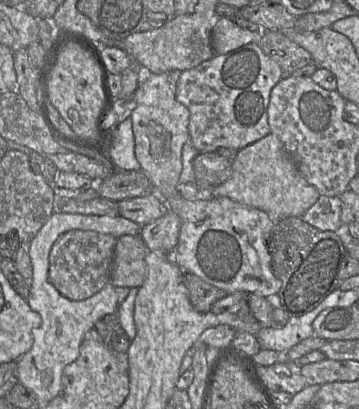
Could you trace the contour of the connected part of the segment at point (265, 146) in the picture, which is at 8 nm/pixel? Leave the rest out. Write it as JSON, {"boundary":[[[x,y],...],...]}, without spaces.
{"boundary":[[[270,132],[264,138],[242,148],[232,163],[231,177],[210,190],[210,197],[228,197],[266,212],[273,219],[303,217],[320,194],[298,170],[282,141]]]}

